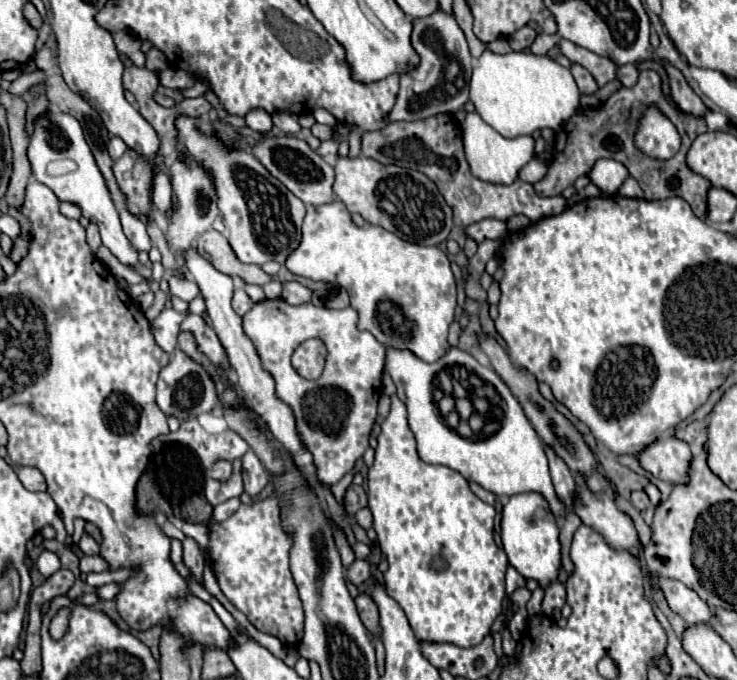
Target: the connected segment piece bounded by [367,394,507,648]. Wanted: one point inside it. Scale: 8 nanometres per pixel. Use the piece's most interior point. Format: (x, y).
(419, 510)

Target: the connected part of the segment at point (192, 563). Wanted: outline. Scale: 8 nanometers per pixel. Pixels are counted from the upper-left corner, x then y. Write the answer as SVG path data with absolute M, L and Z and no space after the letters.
M193 538L183 540L183 562L191 568L195 580L199 582L201 574L203 574L203 568L205 568L205 560L203 560L203 554L199 550L199 544Z

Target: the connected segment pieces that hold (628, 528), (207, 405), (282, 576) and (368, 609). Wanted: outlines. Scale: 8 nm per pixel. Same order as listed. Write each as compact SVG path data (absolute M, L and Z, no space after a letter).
M575 474L575 482L577 496L581 498L581 506L577 506L575 512L583 524L595 528L611 548L627 550L637 558L641 552L641 540L631 516L621 512L607 494L591 494L585 488L585 476Z
M175 348L171 362L161 370L159 382L157 382L157 404L165 412L165 416L175 416L177 420L187 420L195 418L203 412L211 412L213 406L217 404L217 392L215 384L209 378L207 370L193 362L185 352Z
M275 496L267 500L255 500L251 506L241 504L239 510L225 522L209 526L209 556L213 562L213 572L221 586L225 598L243 612L249 622L265 634L277 636L287 646L297 646L303 638L303 608L289 570L289 548L293 540L281 528L279 500Z
M359 594L355 598L355 606L357 606L357 612L359 612L359 618L363 622L363 626L371 632L373 636L373 644L375 644L375 650L377 650L377 660L385 660L385 648L383 648L383 642L381 642L381 628L379 628L379 612L377 612L377 606L373 602L373 598L369 594Z

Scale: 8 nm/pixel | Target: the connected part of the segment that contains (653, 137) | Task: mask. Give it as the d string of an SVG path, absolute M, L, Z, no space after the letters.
M653 104L639 118L633 142L645 156L655 160L669 160L679 150L681 136L675 124Z

